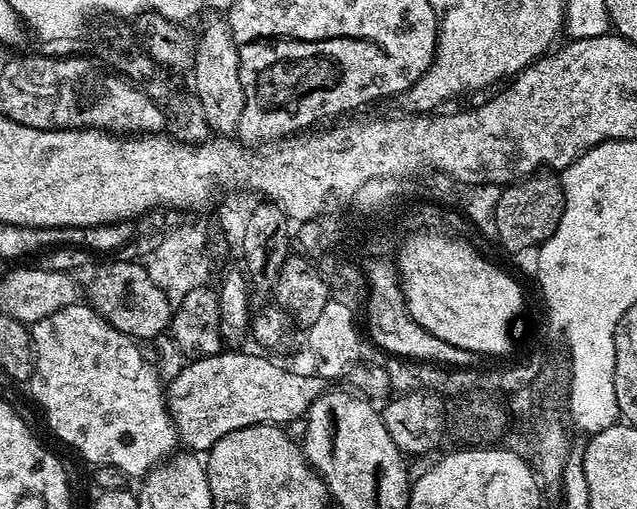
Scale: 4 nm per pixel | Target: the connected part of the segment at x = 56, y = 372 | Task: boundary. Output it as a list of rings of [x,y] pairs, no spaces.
[[[86,301],[68,305],[52,313],[52,317],[33,323],[30,340],[34,346],[34,374],[28,386],[35,401],[46,410],[46,423],[56,438],[75,447],[91,465],[112,466],[127,477],[146,475],[175,454],[177,447],[174,446],[179,446],[180,436],[166,406],[164,379],[138,348],[141,347],[139,340],[121,335]]]

